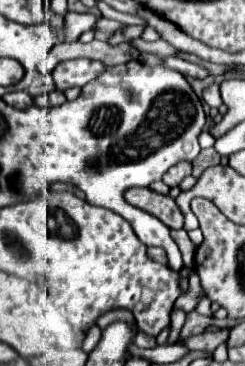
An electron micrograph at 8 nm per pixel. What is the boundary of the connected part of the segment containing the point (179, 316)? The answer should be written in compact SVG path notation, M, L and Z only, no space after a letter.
M173 309L171 313L171 333L168 338L167 344L174 344L179 339L179 334L184 325L186 312L180 309Z

